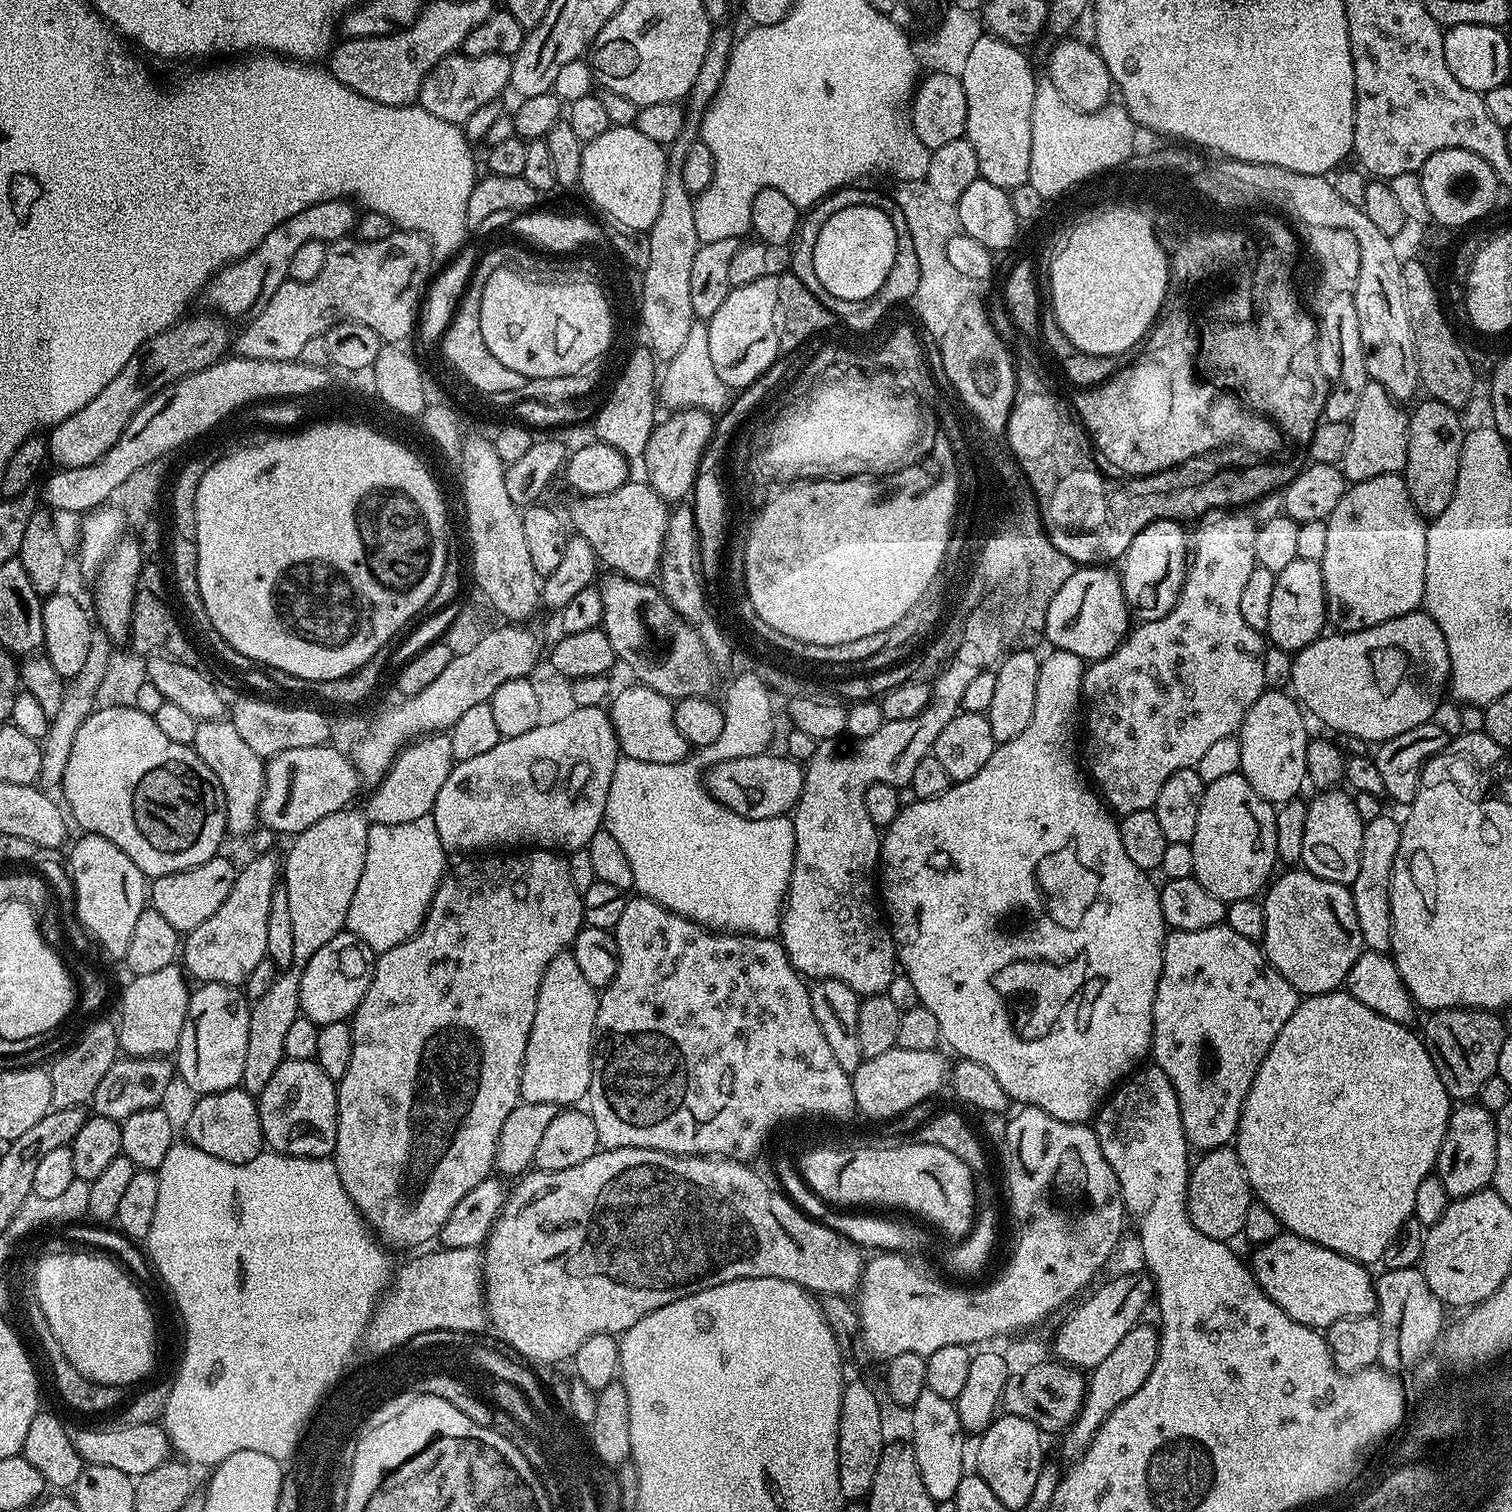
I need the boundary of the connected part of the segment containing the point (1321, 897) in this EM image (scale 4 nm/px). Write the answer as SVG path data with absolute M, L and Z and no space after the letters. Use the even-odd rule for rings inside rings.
M1284 870L1280 877L1267 885L1262 896L1266 914L1266 930L1262 951L1293 986L1305 997L1321 996L1324 992L1335 992L1347 981L1350 966L1365 951L1362 930L1358 930L1358 914L1354 914L1354 898L1351 887L1323 880L1307 870Z

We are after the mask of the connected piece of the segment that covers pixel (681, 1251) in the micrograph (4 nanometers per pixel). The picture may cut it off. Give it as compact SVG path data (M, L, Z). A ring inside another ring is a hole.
M604 1148L586 1158L586 1162L570 1166L570 1170L532 1170L521 1175L515 1181L516 1189L507 1193L504 1208L482 1248L484 1299L491 1327L496 1327L501 1338L509 1344L507 1347L525 1361L556 1364L559 1360L571 1361L578 1346L582 1346L582 1342L586 1342L586 1338L594 1334L622 1334L630 1326L634 1326L634 1322L646 1318L646 1314L670 1302L678 1302L678 1298L686 1298L698 1290L722 1286L722 1282L734 1282L742 1278L782 1278L786 1282L802 1286L809 1294L851 1297L859 1289L860 1275L864 1273L866 1260L865 1257L860 1257L861 1249L828 1228L828 1225L813 1220L800 1211L779 1187L771 1188L754 1169L748 1167L752 1166L723 1156L676 1156L673 1152L659 1152L649 1148Z

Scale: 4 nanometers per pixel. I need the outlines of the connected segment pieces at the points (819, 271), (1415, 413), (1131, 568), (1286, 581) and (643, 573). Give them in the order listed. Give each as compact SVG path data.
M848 205L822 226L814 245L812 276L836 302L871 300L885 282L894 254L894 222L886 218L883 207Z
M1424 398L1416 409L1411 409L1408 418L1406 466L1402 475L1414 506L1425 518L1435 518L1442 514L1442 510L1450 506L1450 498L1454 498L1458 466L1464 459L1462 442L1466 424L1460 421L1460 415L1457 409L1431 398Z
M1175 520L1154 522L1146 526L1146 530L1142 530L1142 534L1138 534L1138 538L1134 538L1134 542L1130 542L1130 546L1124 551L1124 597L1128 603L1129 613L1137 621L1162 618L1170 614L1170 610L1174 610L1178 602L1190 563L1190 540L1186 532L1184 536L1180 528L1183 527Z
M1296 559L1290 562L1290 566L1285 566L1276 573L1274 591L1270 598L1270 622L1266 633L1271 647L1281 648L1282 651L1291 654L1300 652L1320 639L1325 631L1327 619L1324 575L1319 560Z
M629 482L618 486L618 490L610 490L610 494L576 498L570 524L579 536L590 542L597 561L608 567L605 569L617 576L648 582L660 571L669 511L669 505L649 484Z

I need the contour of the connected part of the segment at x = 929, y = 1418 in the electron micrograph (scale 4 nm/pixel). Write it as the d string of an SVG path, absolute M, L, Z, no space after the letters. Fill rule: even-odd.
M925 1390L918 1394L918 1402L910 1406L912 1412L912 1437L910 1443L918 1458L918 1470L926 1485L926 1494L932 1500L951 1500L958 1490L958 1482L966 1474L964 1468L964 1439L966 1433L960 1425L955 1403L939 1394Z

